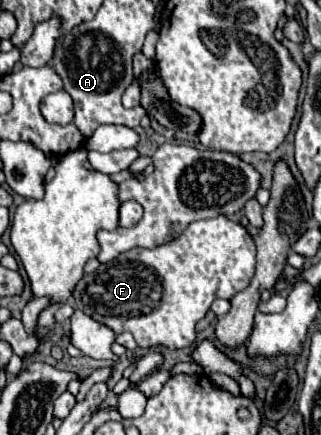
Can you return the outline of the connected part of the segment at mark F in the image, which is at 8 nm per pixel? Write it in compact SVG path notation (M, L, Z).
M215 216L215 218L205 218L205 220L195 220L191 222L185 232L181 232L179 236L175 236L173 240L169 240L169 244L159 244L155 248L135 248L131 252L125 252L121 254L115 262L109 262L109 264L101 264L95 272L91 274L85 274L77 286L73 288L73 304L75 308L79 308L81 312L85 312L87 316L91 316L93 320L101 322L101 324L107 324L111 330L115 330L117 334L121 334L123 330L131 332L135 342L141 346L141 348L153 348L153 346L167 346L167 348L173 348L173 350L179 350L179 348L185 348L185 346L191 346L195 342L195 324L207 314L207 310L211 308L213 300L215 298L225 298L225 300L231 300L237 292L245 290L251 282L255 274L255 242L253 238L249 236L249 232L237 224L237 222L231 222L227 216Z

